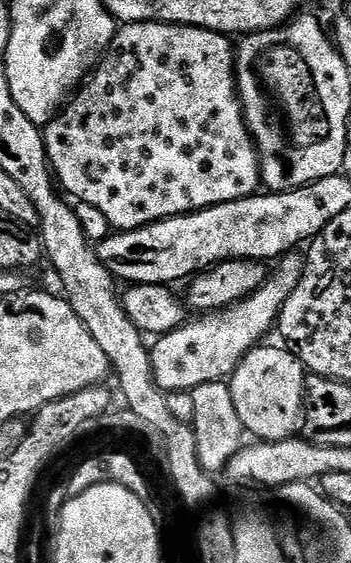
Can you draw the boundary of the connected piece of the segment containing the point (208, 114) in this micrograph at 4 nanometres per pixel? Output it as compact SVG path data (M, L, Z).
M128 21L120 24L116 28L111 45L100 57L99 64L91 70L86 80L78 86L74 96L60 108L42 130L47 164L54 180L58 184L59 181L63 184L62 192L72 193L75 201L84 201L89 203L89 207L97 207L97 211L105 215L105 219L115 231L140 229L153 224L154 221L163 221L167 217L180 217L182 213L196 213L199 209L208 209L221 203L256 196L261 189L259 155L247 128L240 98L238 96L235 98L237 74L235 49L231 41L230 36L214 33L212 29L199 29L195 25L170 25L164 21Z

